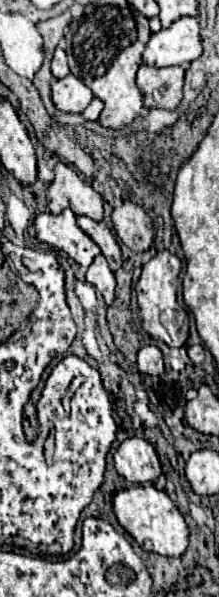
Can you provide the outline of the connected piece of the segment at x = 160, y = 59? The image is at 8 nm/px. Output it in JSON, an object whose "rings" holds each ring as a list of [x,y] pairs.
{"rings":[[[193,16],[175,20],[171,28],[151,34],[151,40],[143,52],[143,62],[155,68],[191,64],[203,52],[199,32],[199,20]]]}

